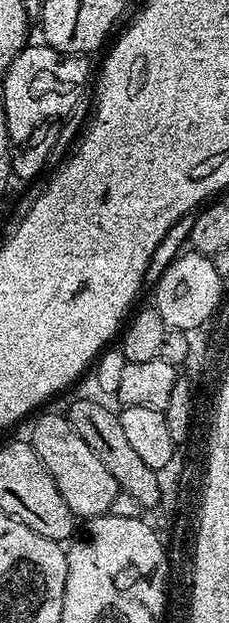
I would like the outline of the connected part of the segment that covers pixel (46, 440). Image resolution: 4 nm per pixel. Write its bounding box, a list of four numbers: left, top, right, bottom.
[28,412,120,519]

